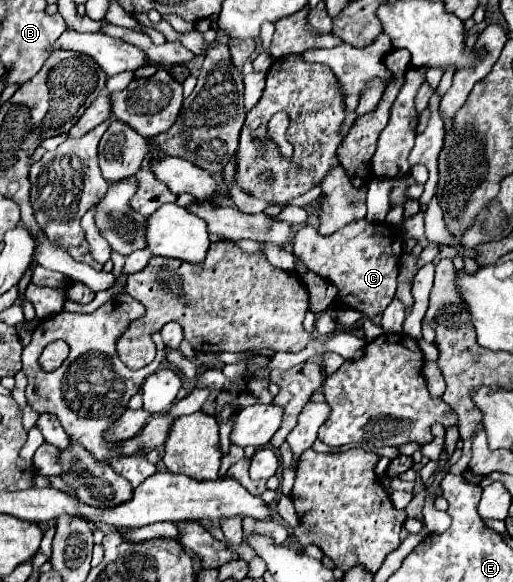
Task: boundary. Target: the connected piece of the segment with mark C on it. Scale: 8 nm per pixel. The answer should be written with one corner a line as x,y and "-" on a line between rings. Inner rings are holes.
360,219
324,237
306,225
296,231
292,247
296,261
338,287
338,305
352,307
368,319
380,315
396,293
396,277
400,273
400,257
404,253
404,233
398,227

